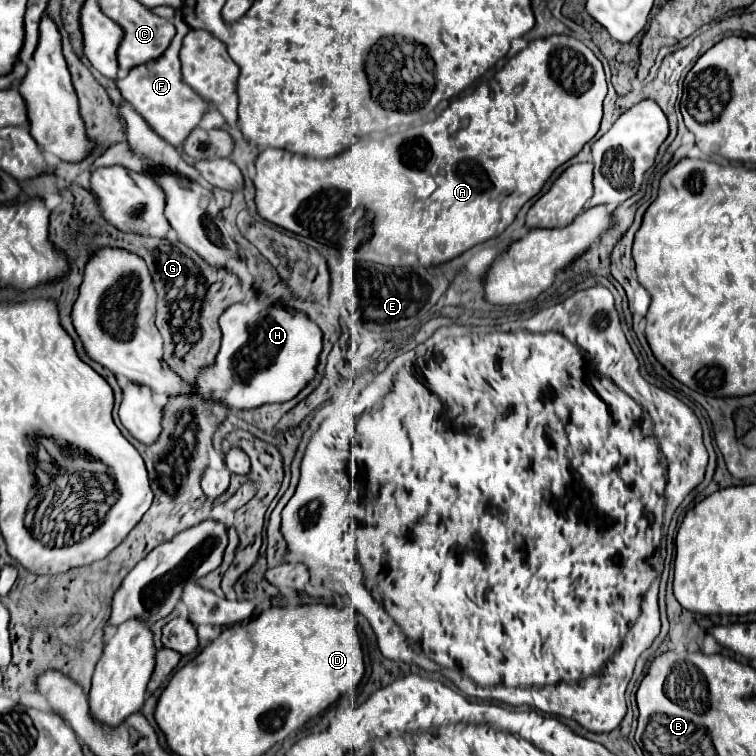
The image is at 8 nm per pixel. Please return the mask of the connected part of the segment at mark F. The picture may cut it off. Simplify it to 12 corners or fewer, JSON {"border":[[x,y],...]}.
{"border":[[180,9],[160,58],[116,80],[122,98],[180,148],[208,104],[180,74]]}

